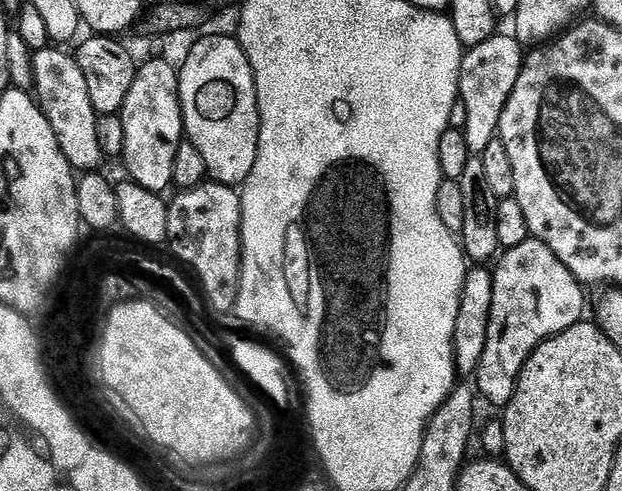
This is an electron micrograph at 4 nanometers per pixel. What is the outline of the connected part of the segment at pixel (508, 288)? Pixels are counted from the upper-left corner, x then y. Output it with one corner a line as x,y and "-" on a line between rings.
533,238
515,248
505,249
492,271
492,314
484,358
480,358
476,373
476,388
481,399
483,396
488,403
502,410
512,398
518,385
518,375
524,370
530,355
548,338
568,330
583,319
586,296
582,293
585,292
583,285
570,273
568,266
556,258
550,247

